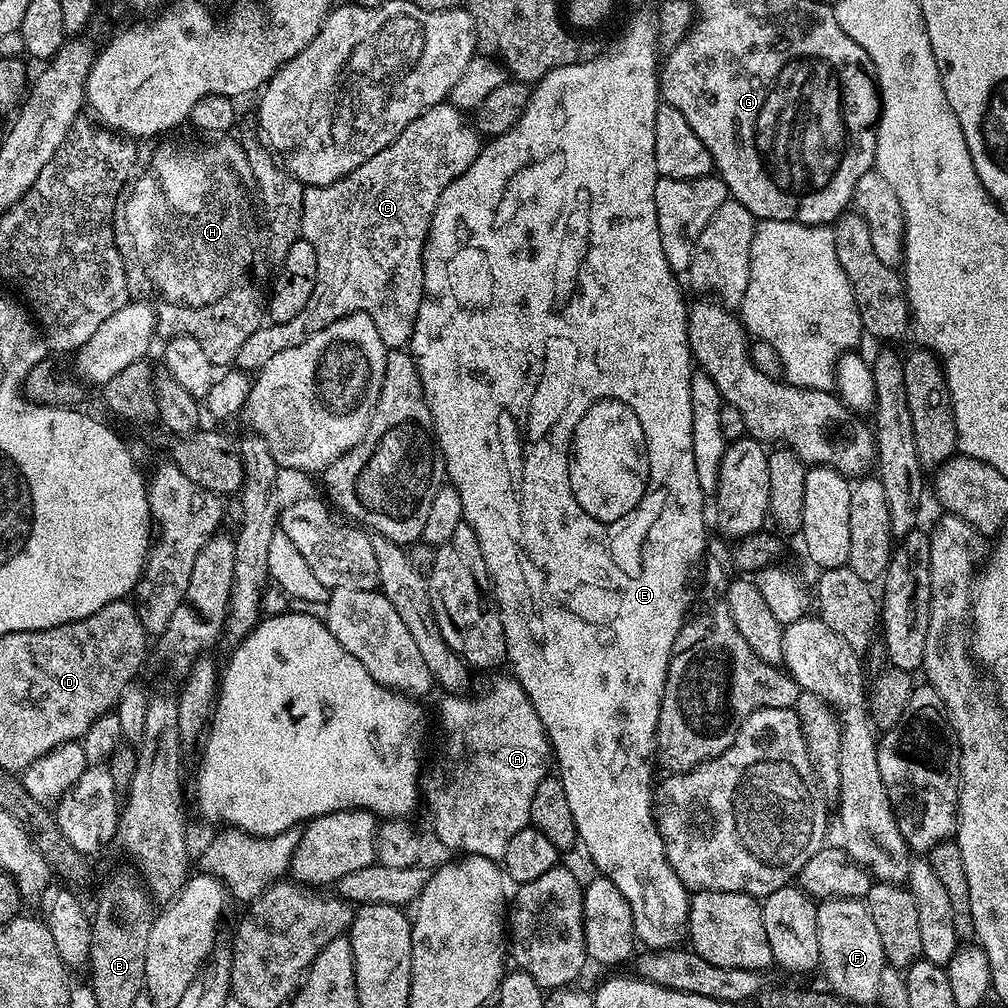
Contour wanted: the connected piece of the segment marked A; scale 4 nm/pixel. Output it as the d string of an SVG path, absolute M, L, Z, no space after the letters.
M505 674L500 676L492 685L488 692L481 696L468 696L469 694L444 694L440 700L440 732L444 735L444 745L440 748L440 757L432 764L432 773L426 776L426 804L432 807L432 828L436 831L436 836L448 848L457 848L460 854L484 855L488 859L497 862L503 861L506 854L506 846L510 846L510 838L518 834L518 830L529 827L530 824L530 802L534 802L534 790L538 790L538 784L550 775L550 768L554 760L552 746L548 742L548 735L544 732L542 722L522 686L516 681L515 676Z

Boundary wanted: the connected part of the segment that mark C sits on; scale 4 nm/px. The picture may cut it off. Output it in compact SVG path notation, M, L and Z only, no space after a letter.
M451 102L430 106L422 115L415 116L406 130L390 142L390 146L378 150L374 158L362 162L362 166L338 182L330 186L305 187L300 232L318 254L318 282L314 282L314 294L310 294L310 302L306 302L298 318L290 318L290 322L281 324L265 323L246 342L242 342L234 361L237 369L255 373L264 368L274 354L282 354L282 350L290 350L290 346L306 342L310 334L355 312L364 312L371 318L385 348L404 350L409 347L418 306L424 297L424 243L438 198L442 198L442 190L446 190L454 178L472 165L482 147L482 137L475 123L464 116L467 115Z

